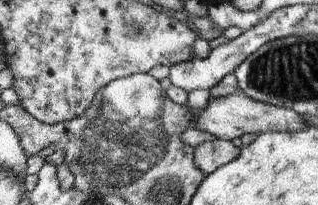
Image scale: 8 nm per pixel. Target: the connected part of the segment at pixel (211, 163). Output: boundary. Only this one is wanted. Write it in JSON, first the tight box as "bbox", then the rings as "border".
{"bbox":[194,139,240,175],"border":[[[210,139],[194,148],[194,165],[210,175],[215,169],[234,161],[240,155],[240,147],[230,140]]]}

